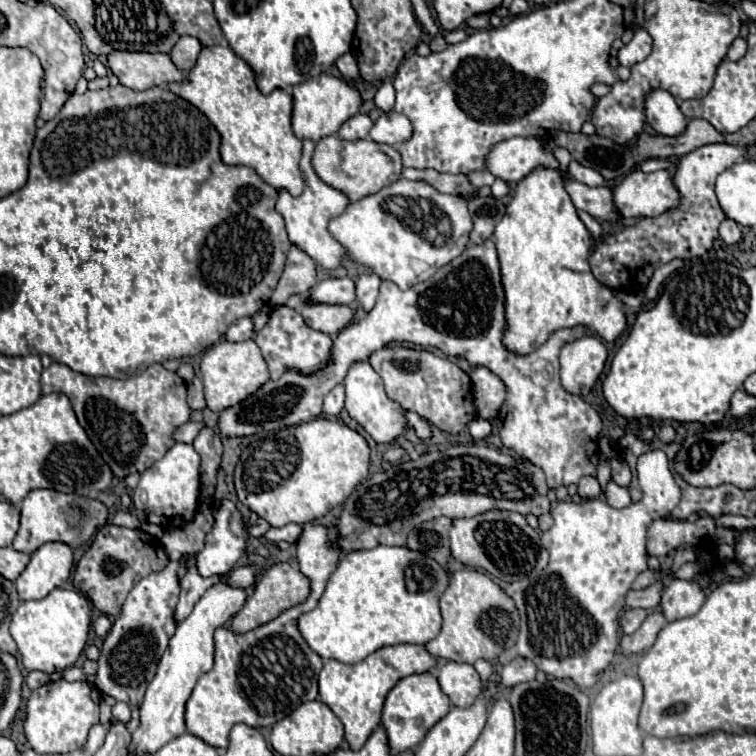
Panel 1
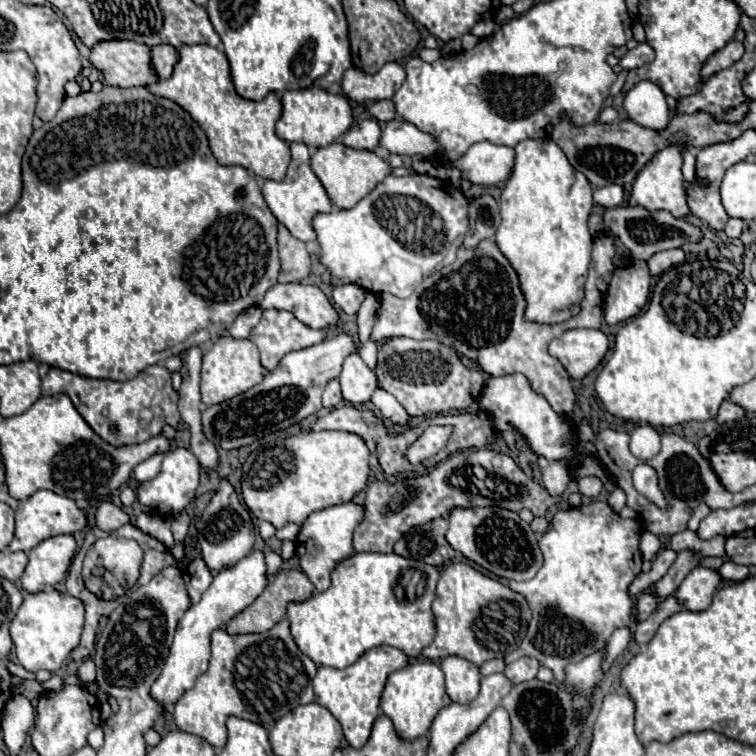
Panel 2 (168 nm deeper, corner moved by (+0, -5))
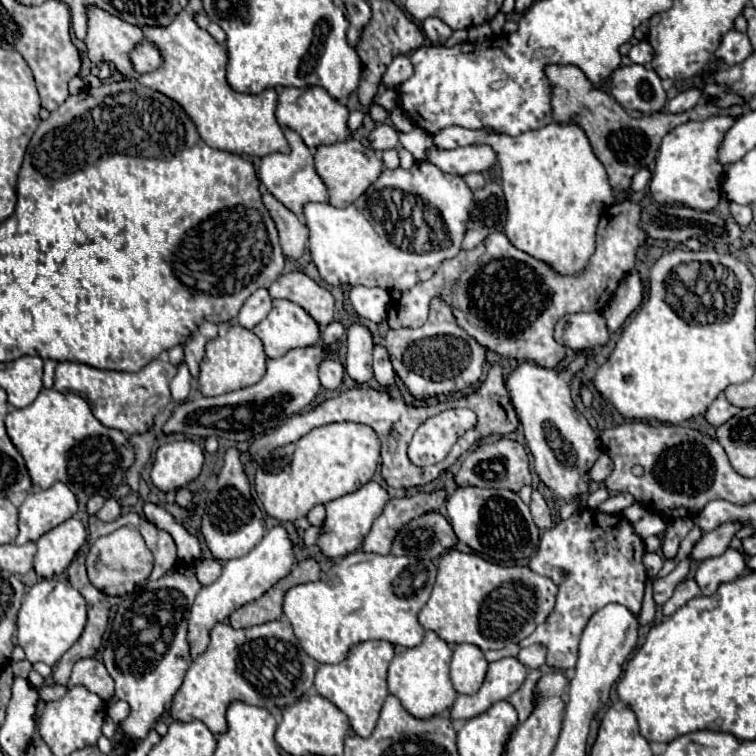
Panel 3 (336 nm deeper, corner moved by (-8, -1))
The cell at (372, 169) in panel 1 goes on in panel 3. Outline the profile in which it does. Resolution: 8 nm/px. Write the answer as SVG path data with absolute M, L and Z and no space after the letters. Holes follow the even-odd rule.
M349 138L339 144L319 146L315 150L315 170L327 186L329 204L335 208L345 208L351 202L355 202L369 188L369 184L373 184L379 178L383 170L383 162L379 160L379 156L373 150L365 148L359 140Z

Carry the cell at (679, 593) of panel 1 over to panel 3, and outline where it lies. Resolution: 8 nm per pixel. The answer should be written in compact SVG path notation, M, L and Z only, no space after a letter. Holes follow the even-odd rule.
M727 548L725 554L703 560L697 568L695 580L701 588L701 592L705 596L709 596L717 590L717 586L721 582L731 582L731 580L739 578L745 572L745 568L747 568L745 556L735 548Z

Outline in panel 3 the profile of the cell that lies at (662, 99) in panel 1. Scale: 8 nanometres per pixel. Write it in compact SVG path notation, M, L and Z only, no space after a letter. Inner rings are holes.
M619 66L609 76L611 96L627 110L659 112L667 102L661 78L647 66Z

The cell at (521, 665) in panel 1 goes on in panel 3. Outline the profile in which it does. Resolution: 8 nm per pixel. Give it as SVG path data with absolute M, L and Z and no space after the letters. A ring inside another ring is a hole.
M531 644L527 648L521 648L517 658L527 668L539 668L545 664L545 654L547 654L547 648L543 648L541 644Z

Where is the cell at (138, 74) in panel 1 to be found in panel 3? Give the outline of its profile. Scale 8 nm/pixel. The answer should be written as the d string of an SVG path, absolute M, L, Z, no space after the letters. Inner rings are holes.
M87 6L87 56L91 62L111 62L127 78L139 76L129 60L129 52L143 40L139 26L127 24L117 16L111 16L99 6Z

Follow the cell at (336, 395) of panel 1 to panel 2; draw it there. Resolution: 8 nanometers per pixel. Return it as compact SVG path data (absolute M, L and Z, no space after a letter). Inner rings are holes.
M331 380L323 392L323 406L325 408L337 408L341 406L343 398L341 398L341 386L339 386L339 380Z

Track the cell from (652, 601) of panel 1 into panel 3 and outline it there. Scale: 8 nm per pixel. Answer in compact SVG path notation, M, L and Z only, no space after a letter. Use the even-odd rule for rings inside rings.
M725 522L713 532L707 532L701 536L701 540L693 546L691 558L695 560L705 560L713 556L721 556L727 548L729 542L735 538L735 534L743 528L743 522Z

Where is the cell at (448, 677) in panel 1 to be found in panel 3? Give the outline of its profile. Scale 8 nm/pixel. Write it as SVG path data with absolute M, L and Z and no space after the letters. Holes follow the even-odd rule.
M457 644L451 660L451 682L459 694L475 694L483 676L487 674L487 660L479 646Z

